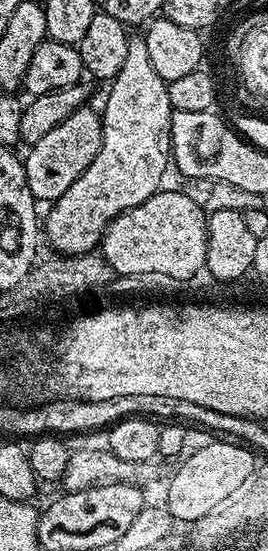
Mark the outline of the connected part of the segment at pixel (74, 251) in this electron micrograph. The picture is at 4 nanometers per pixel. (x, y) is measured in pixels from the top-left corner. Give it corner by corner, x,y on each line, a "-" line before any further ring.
143,37
129,38
126,62
109,87
112,88
100,117
102,149
98,149
98,157
62,197
54,200
48,216
42,219
43,238
48,238
49,245
56,250
53,252
64,257
95,252
101,246
104,232
123,211
142,205
142,201
161,190
164,170
170,167
170,93
168,84
150,65

